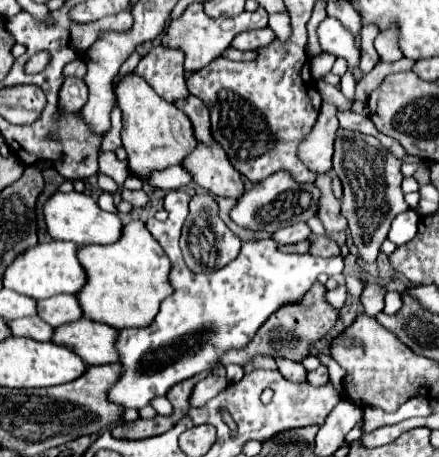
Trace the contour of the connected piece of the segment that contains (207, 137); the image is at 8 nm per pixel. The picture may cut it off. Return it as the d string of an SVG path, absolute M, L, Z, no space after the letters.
M188 94L186 98L182 100L176 100L174 102L192 122L194 126L194 136L200 140L200 142L214 142L212 140L212 134L210 134L210 118L208 118L208 108L204 106L204 102L192 94Z

